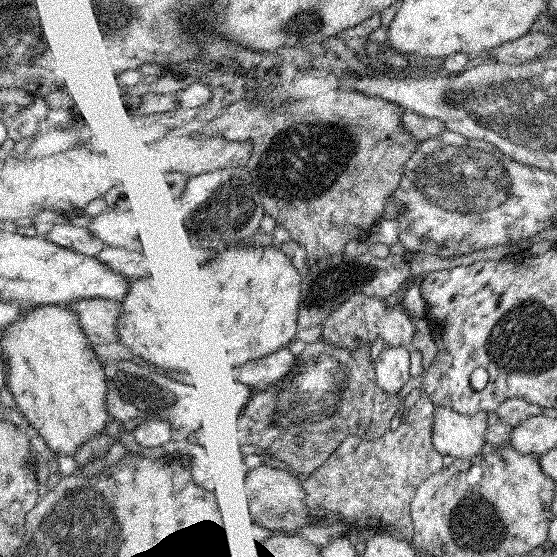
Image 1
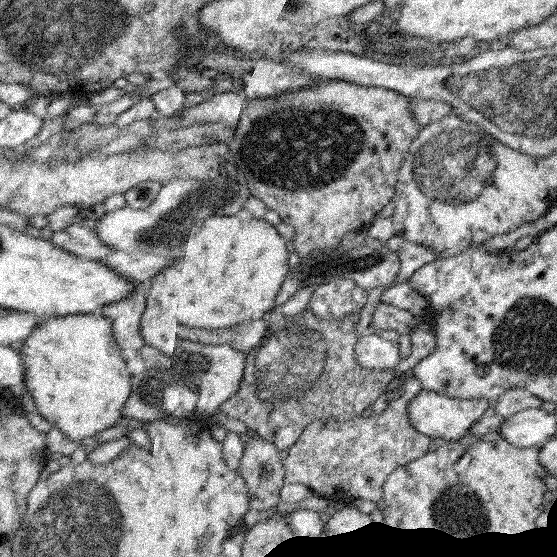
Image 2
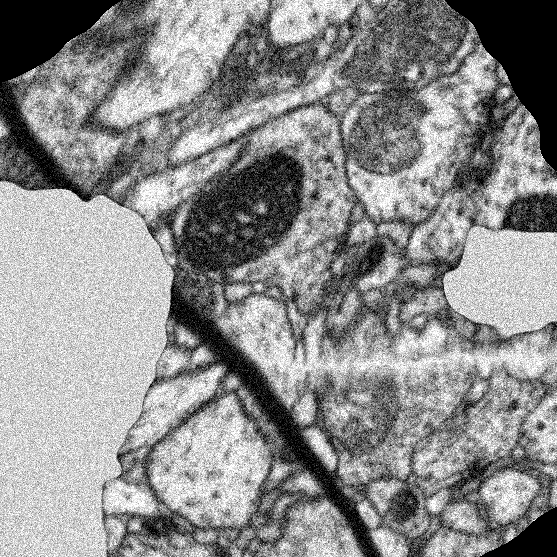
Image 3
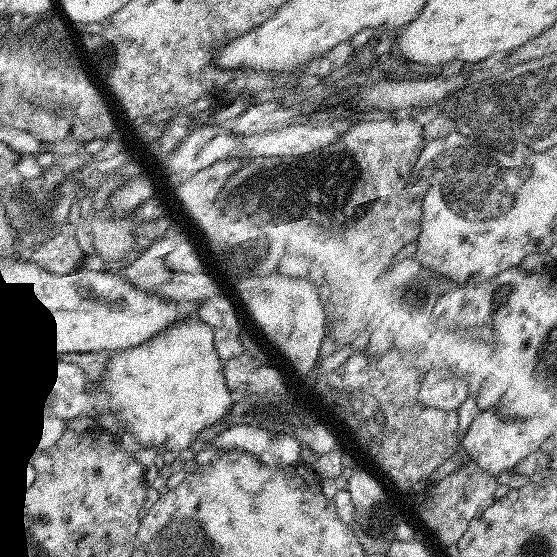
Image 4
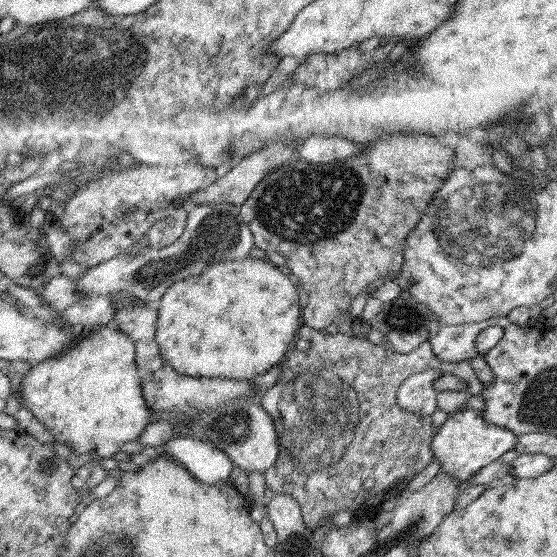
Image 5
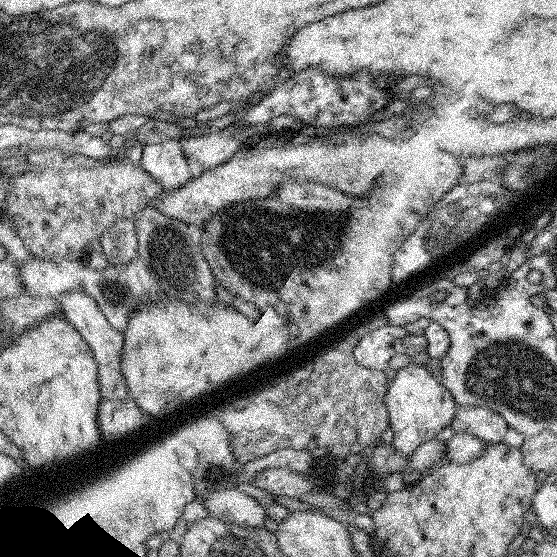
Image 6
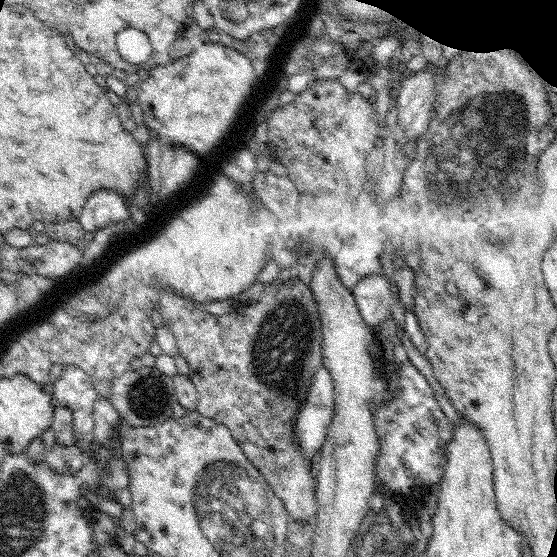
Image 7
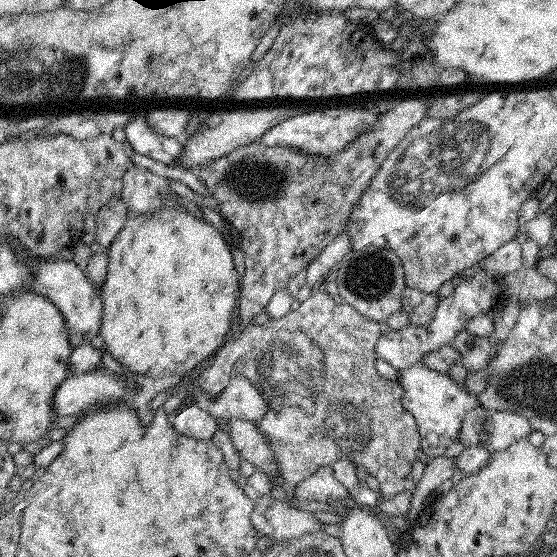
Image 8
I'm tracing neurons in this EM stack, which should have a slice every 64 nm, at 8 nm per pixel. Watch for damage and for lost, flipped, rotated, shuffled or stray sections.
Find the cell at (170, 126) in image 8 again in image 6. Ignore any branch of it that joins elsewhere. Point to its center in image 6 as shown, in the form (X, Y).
(203, 154)

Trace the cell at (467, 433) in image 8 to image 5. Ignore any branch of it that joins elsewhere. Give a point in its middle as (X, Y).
(532, 443)

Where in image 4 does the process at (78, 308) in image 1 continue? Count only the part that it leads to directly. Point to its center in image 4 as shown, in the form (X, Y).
(220, 312)

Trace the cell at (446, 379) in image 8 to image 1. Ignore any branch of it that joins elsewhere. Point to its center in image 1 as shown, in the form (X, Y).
(461, 437)

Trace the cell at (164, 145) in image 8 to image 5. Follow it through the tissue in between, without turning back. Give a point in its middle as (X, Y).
(212, 149)

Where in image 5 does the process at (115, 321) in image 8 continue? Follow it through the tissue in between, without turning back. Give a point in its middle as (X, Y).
(232, 318)

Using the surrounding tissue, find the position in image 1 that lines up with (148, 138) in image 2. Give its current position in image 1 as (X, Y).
(173, 133)

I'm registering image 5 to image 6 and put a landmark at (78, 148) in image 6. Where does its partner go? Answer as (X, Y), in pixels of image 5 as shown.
(123, 150)

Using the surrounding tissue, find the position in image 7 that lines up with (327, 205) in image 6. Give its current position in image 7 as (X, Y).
(315, 409)

